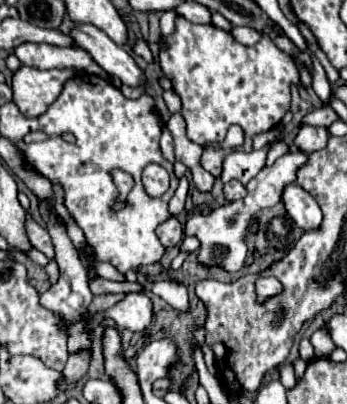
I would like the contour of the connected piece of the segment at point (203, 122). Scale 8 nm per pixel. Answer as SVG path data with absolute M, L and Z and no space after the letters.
M184 17L176 19L176 31L162 37L160 67L172 81L172 89L182 99L182 117L186 121L188 139L204 147L202 165L212 175L222 173L222 159L230 149L212 147L222 143L232 123L244 129L244 145L238 151L250 153L252 139L278 125L284 113L290 109L290 87L300 85L300 73L292 65L290 57L284 57L268 37L262 37L256 45L240 45L228 31L212 25L194 25Z

